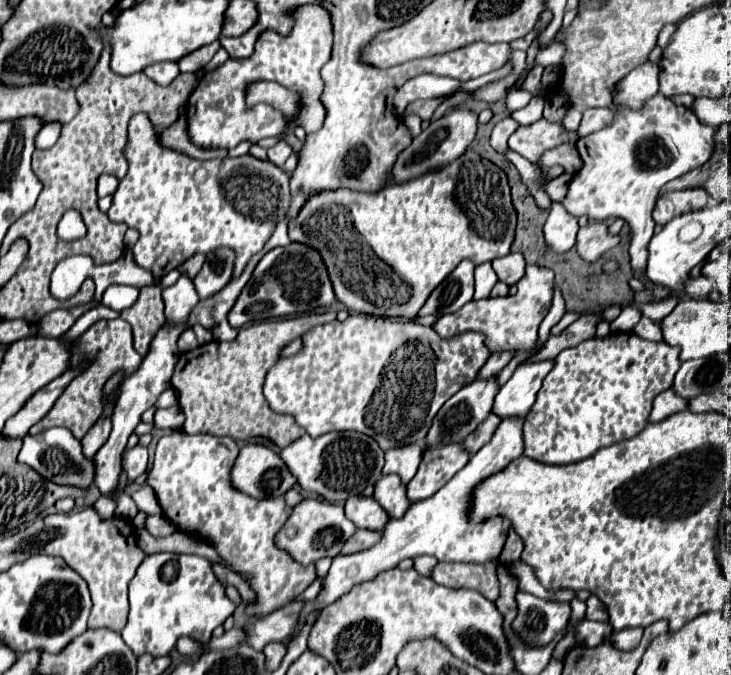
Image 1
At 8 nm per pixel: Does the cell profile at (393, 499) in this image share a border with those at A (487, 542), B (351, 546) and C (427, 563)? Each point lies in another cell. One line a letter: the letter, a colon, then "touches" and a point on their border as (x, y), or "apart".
A: touches (403, 514)
B: apart
C: apart

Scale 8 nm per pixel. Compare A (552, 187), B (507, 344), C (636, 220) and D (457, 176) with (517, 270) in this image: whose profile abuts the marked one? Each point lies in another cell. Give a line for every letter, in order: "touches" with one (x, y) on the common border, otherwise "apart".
A: apart
B: touches (523, 274)
C: apart
D: touches (500, 256)

